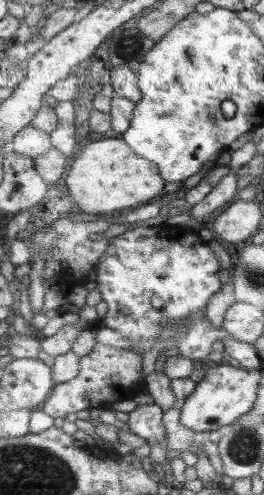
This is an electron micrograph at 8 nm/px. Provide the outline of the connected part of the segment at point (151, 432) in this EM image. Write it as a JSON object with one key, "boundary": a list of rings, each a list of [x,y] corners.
{"boundary":[[[157,403],[143,405],[130,414],[130,429],[133,434],[143,437],[155,447],[168,441],[168,427],[165,424],[165,409]]]}

